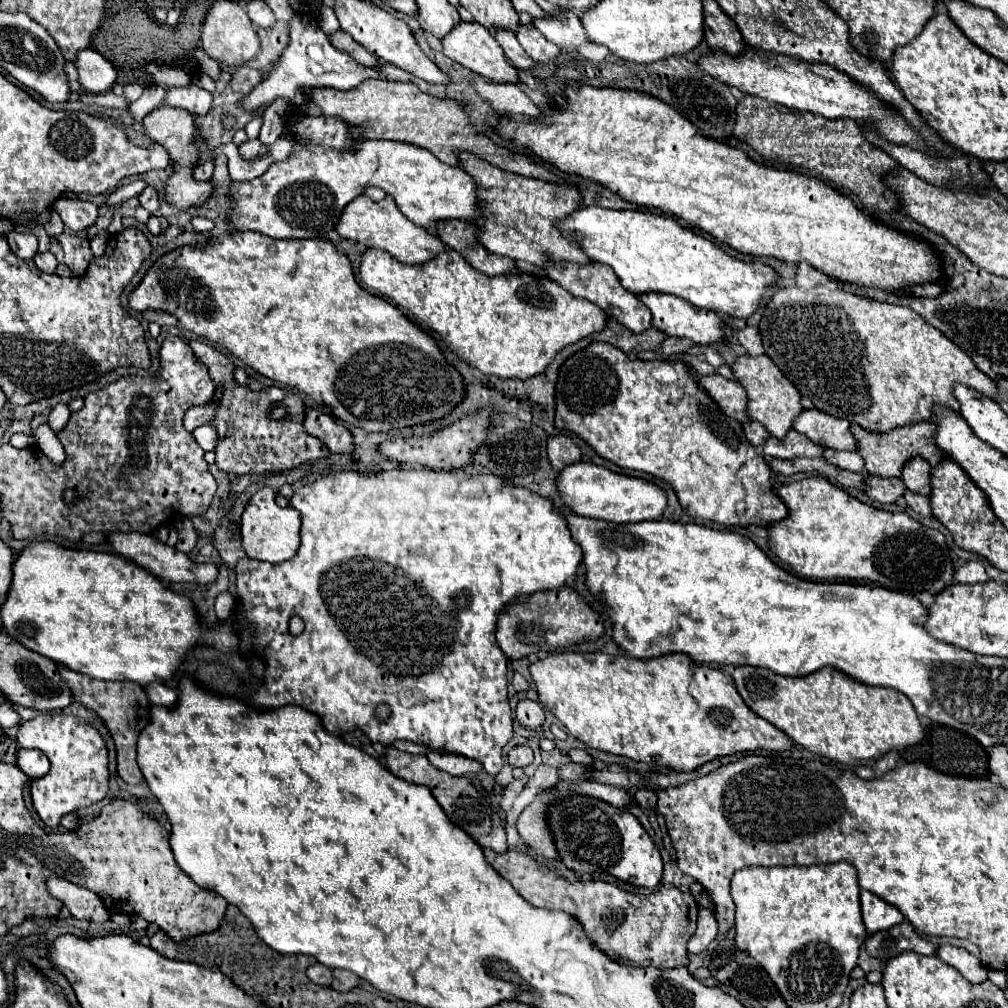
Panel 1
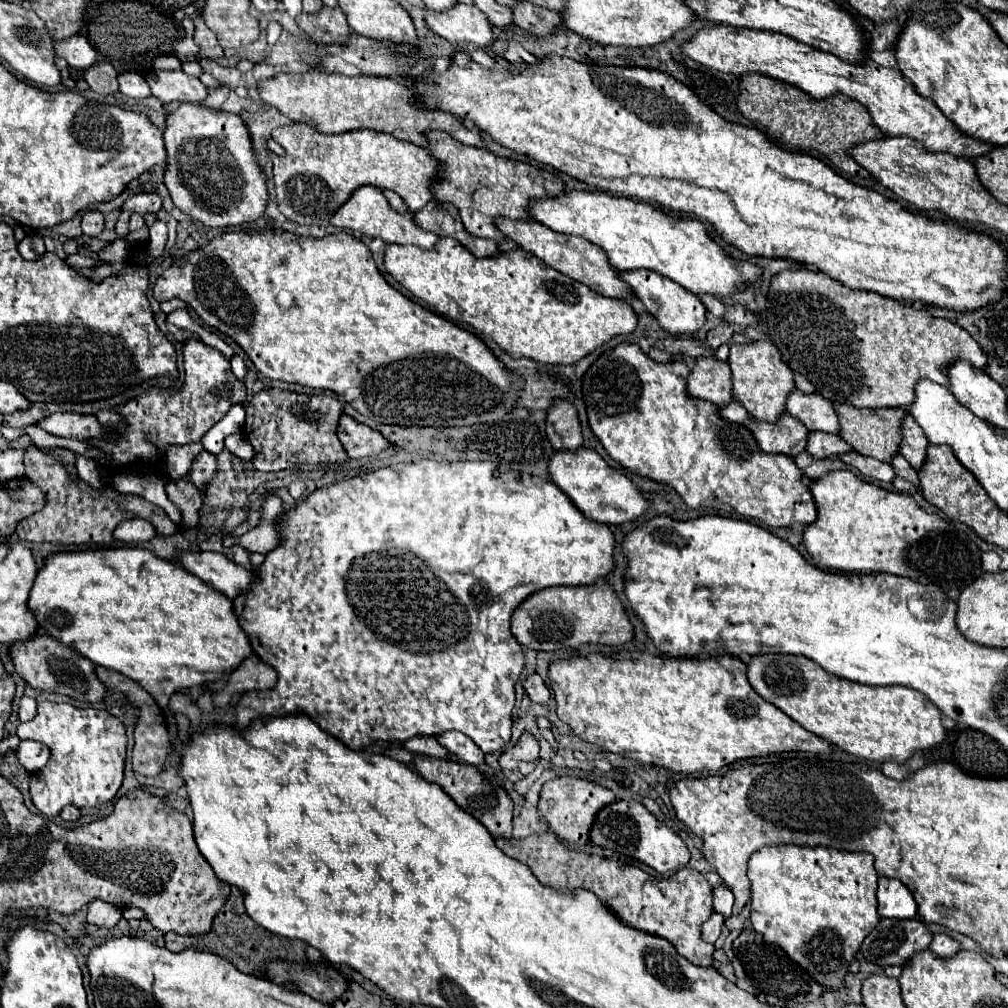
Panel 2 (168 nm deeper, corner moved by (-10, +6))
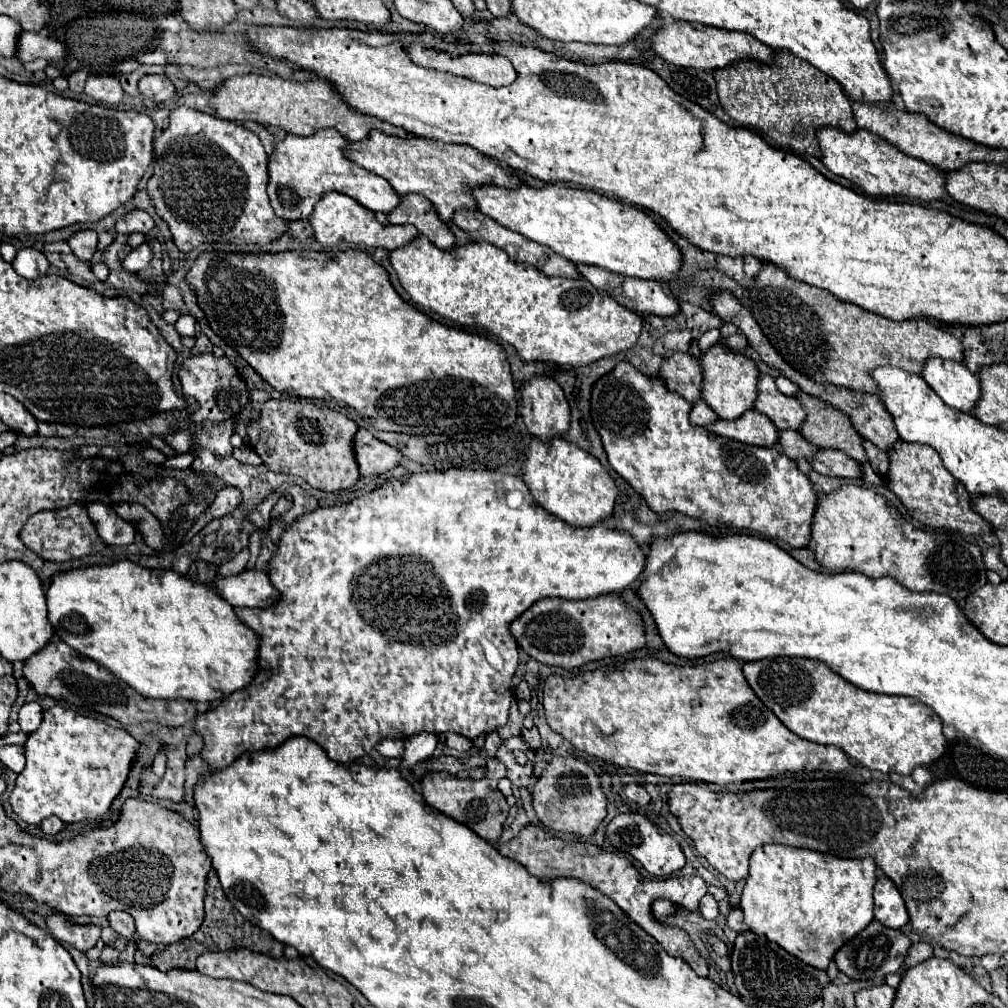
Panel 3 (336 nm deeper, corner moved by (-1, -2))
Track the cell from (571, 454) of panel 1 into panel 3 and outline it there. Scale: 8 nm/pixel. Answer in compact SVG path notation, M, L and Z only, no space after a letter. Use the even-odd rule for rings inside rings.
M534 377L520 393L524 399L522 419L532 437L548 443L568 433L570 407L558 383L546 377Z

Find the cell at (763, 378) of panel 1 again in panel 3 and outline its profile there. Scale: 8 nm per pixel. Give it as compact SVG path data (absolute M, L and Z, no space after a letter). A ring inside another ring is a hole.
M716 343L702 355L700 365L704 369L702 397L718 413L720 419L734 421L742 417L742 413L754 409L754 401L758 397L758 379L760 379L760 369L756 361Z

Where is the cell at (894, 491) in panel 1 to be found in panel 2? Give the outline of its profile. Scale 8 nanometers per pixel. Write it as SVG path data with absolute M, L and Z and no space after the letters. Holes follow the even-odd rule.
M855 451L841 453L839 459L841 459L845 465L857 469L861 475L871 477L871 479L877 479L877 481L881 481L881 483L891 483L891 479L895 477L895 471L891 469L889 463L883 463L883 461L865 457L865 455L855 453Z

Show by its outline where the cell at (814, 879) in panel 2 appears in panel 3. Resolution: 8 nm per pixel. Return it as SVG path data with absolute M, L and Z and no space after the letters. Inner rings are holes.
M762 845L750 857L750 873L742 891L740 909L744 923L756 935L766 935L772 943L782 945L784 951L802 963L826 971L834 961L836 951L852 941L874 919L872 915L872 887L878 879L872 857L840 859L810 849L794 849L784 845Z

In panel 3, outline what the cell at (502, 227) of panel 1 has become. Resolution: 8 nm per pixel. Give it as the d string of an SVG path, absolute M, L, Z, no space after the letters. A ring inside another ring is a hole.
M374 131L370 133L368 141L350 143L346 155L352 157L352 161L360 167L384 177L398 195L424 195L438 209L438 215L444 223L452 223L454 213L460 209L478 209L474 187L498 185L504 189L516 189L518 185L524 185L520 177L510 175L494 159L478 153L470 145L452 145L428 139L402 139Z

